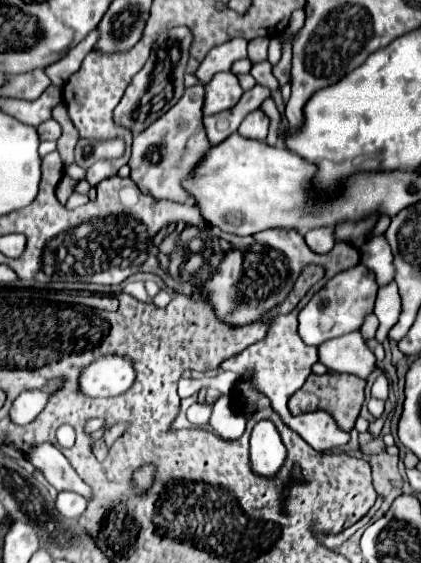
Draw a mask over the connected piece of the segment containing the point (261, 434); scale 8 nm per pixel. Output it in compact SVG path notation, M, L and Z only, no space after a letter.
M259 421L250 436L251 469L257 475L274 477L285 461L285 447L271 421Z

